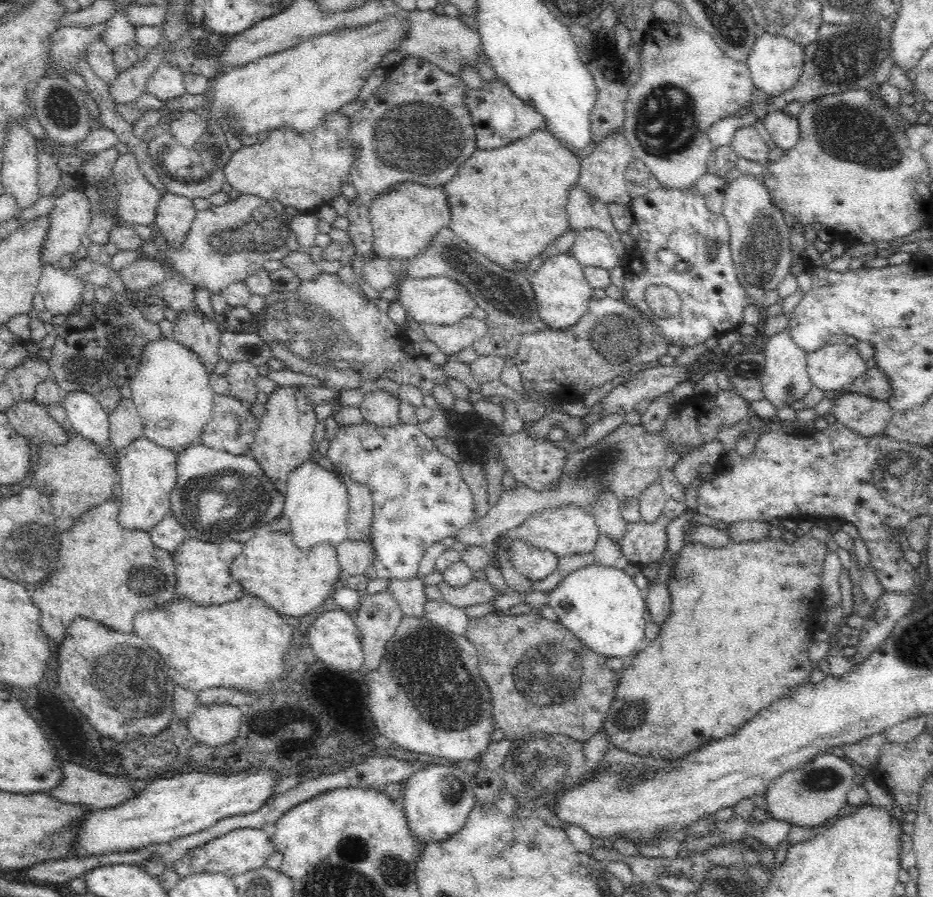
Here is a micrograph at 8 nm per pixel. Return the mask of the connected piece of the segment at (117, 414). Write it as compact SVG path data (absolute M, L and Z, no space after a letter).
M121 398L118 406L109 413L109 442L118 450L126 448L140 437L144 437L143 423L134 400Z

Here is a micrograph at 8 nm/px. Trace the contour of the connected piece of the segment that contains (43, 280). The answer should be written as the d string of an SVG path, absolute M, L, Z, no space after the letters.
M46 265L38 282L38 293L43 297L45 309L53 315L68 315L82 303L81 292L88 281L65 272L60 267Z

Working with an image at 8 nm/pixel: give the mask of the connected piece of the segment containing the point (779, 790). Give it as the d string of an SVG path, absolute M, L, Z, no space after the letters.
M834 754L816 755L803 767L786 771L776 777L765 790L768 816L791 826L816 828L832 821L847 804L847 794L853 785L852 762Z

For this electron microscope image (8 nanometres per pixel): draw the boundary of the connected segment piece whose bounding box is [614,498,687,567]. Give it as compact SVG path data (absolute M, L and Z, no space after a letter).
M669 498L656 522L649 524L641 518L638 522L628 523L626 534L614 544L615 547L619 546L626 560L634 565L643 567L658 562L667 550L667 526L686 510L684 501Z

